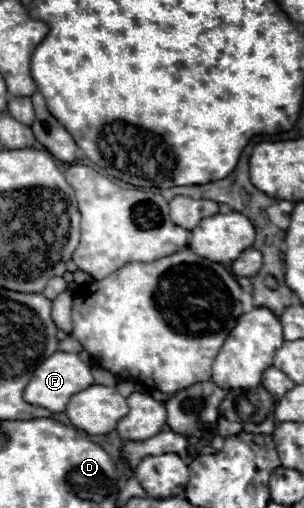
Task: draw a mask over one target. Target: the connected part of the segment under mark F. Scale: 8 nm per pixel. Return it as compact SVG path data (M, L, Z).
M54 352L50 358L46 358L32 374L26 390L24 390L24 400L28 404L34 404L34 406L42 406L54 414L58 412L64 412L66 410L66 404L70 400L72 394L88 388L94 384L94 378L92 378L92 372L90 372L90 366L86 362L82 362L78 358L78 354L68 354L68 352Z

